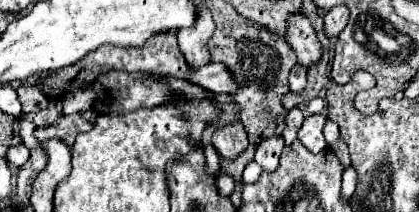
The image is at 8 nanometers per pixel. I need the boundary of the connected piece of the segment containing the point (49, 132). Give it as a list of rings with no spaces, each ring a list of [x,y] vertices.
[[[72,113],[72,115],[62,115],[58,117],[58,121],[54,125],[46,125],[46,127],[38,127],[34,131],[36,139],[40,143],[48,141],[48,139],[60,139],[64,141],[68,147],[72,147],[74,137],[78,133],[86,133],[92,129],[92,123],[86,121],[80,113]]]

